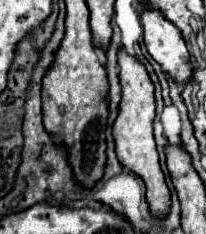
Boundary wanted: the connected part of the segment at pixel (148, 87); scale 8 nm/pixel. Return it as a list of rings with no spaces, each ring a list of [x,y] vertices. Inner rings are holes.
[[[124,50],[118,54],[118,66],[120,66],[120,86],[122,86],[122,102],[120,112],[114,122],[114,142],[116,142],[116,154],[120,164],[128,170],[140,176],[146,184],[146,200],[150,206],[150,214],[156,218],[164,218],[170,210],[170,192],[164,180],[164,174],[160,170],[156,142],[152,134],[152,122],[154,122],[154,86],[150,82],[150,76],[146,68],[132,56],[128,56]]]

